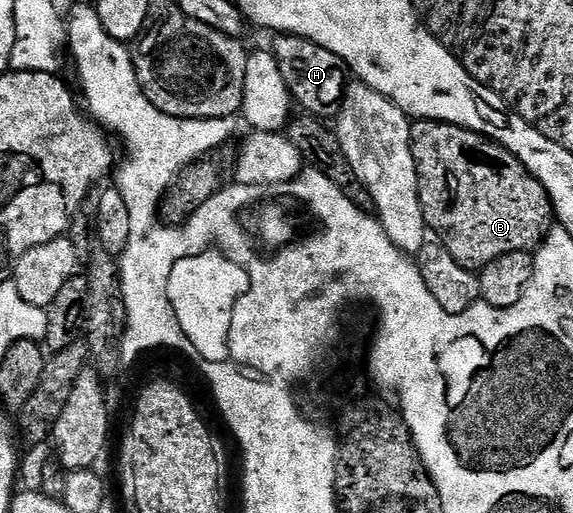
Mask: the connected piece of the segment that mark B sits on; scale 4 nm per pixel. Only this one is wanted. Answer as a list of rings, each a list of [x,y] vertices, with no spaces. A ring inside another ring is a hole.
[[[418,120],[410,127],[410,147],[412,148],[412,156],[416,164],[418,195],[420,196],[420,204],[422,205],[426,225],[429,229],[437,232],[440,240],[448,248],[448,252],[452,252],[454,259],[465,270],[481,271],[483,266],[492,264],[492,260],[500,260],[500,256],[504,256],[508,252],[516,252],[517,250],[527,252],[537,251],[538,247],[542,245],[542,242],[545,241],[552,227],[556,225],[554,205],[550,203],[548,192],[542,187],[538,177],[535,174],[531,174],[527,166],[511,150],[506,150],[503,146],[499,146],[498,143],[490,141],[483,134],[478,134],[475,130],[465,130],[462,126],[453,126],[451,122]]]

